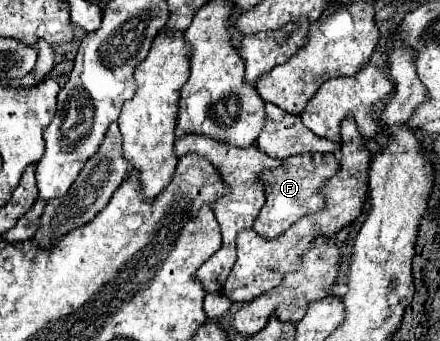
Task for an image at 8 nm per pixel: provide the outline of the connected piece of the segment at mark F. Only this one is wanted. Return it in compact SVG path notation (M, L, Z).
M298 154L288 156L280 160L278 168L268 168L264 174L260 174L260 180L264 182L264 196L266 202L254 220L254 230L264 238L274 238L288 230L296 220L300 220L306 214L312 214L316 210L324 208L324 200L320 196L320 186L336 172L338 160L334 154Z

